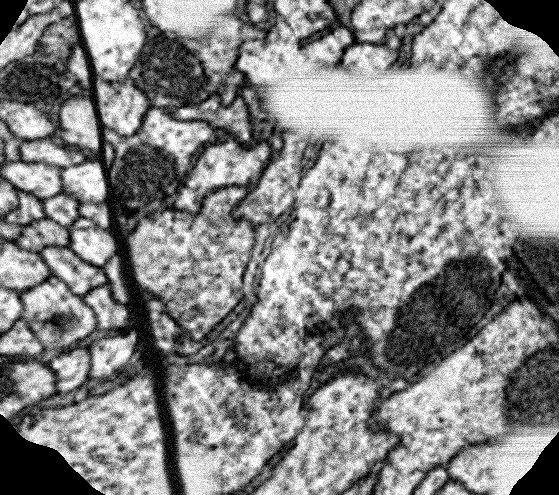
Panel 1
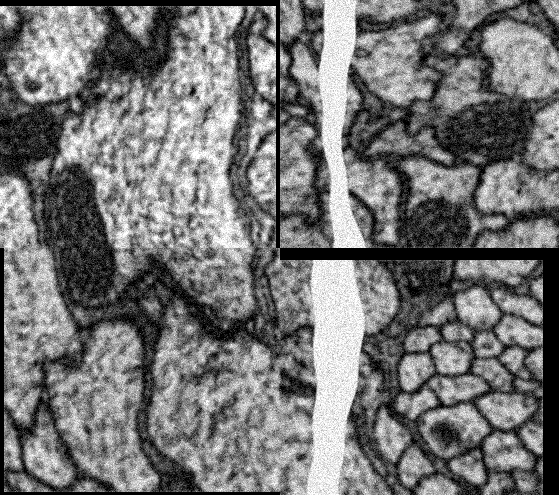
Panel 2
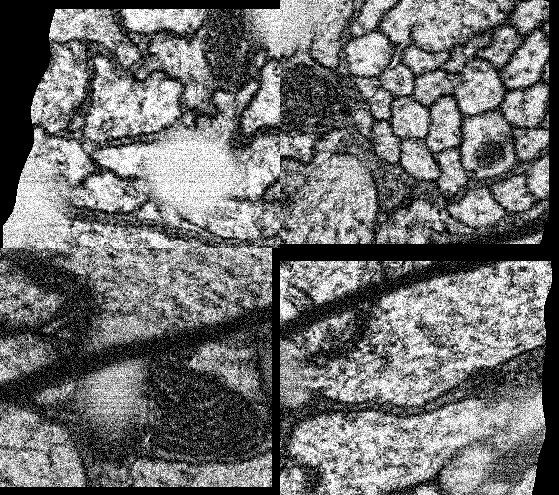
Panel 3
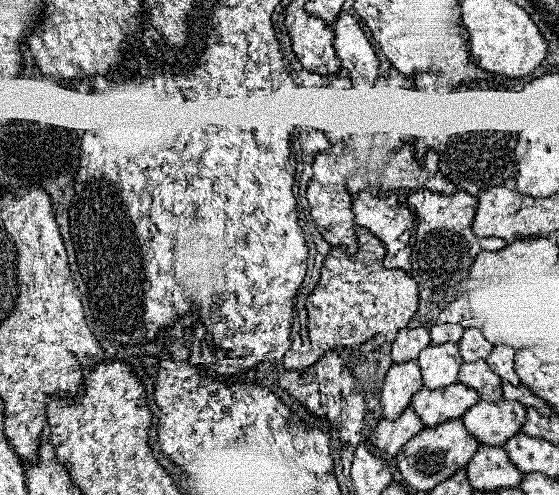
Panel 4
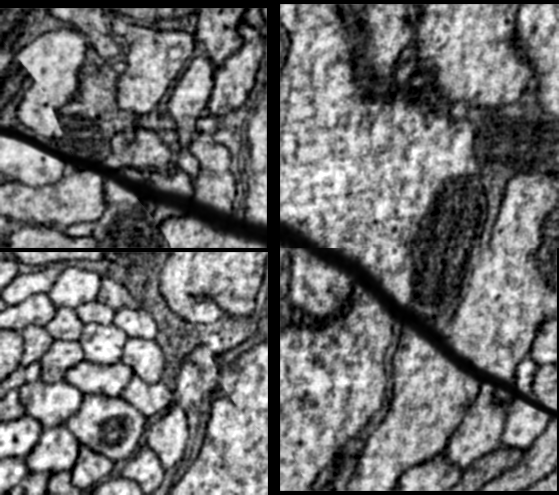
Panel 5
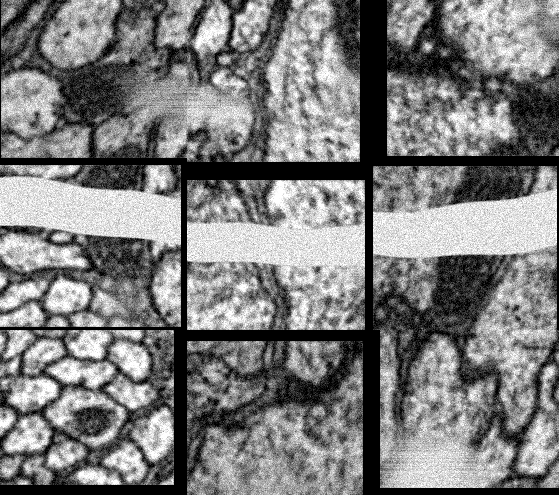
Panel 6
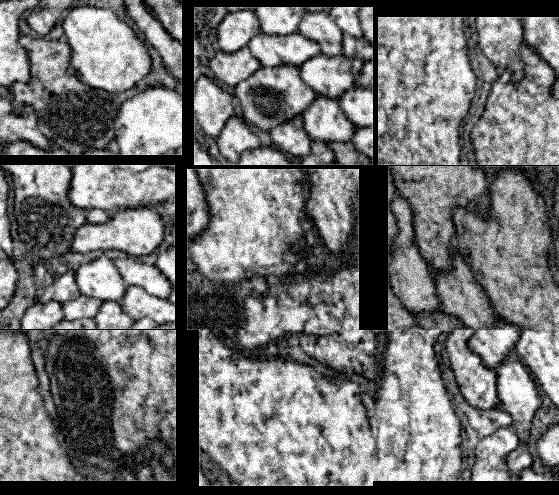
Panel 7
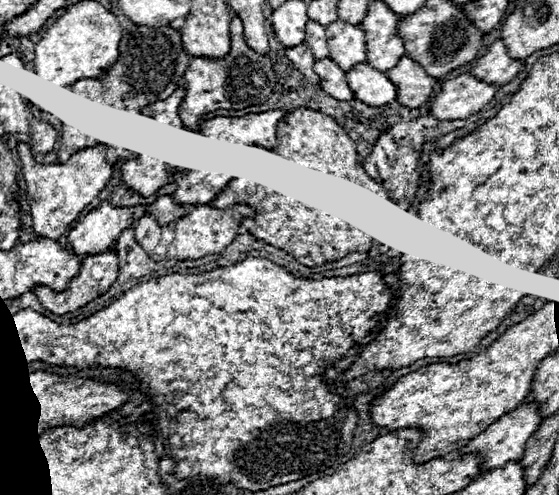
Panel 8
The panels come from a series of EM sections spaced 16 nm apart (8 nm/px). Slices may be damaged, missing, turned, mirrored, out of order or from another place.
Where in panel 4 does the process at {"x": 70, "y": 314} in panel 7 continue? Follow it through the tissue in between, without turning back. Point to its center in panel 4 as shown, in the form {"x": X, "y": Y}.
{"x": 450, "y": 332}

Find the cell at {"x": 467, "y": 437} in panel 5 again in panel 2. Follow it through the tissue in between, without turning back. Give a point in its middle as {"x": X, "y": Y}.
{"x": 45, "y": 458}

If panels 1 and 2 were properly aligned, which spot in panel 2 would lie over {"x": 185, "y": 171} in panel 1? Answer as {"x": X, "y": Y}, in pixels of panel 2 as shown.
{"x": 406, "y": 208}

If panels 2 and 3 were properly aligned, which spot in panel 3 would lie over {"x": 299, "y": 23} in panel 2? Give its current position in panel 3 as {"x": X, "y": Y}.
{"x": 73, "y": 146}

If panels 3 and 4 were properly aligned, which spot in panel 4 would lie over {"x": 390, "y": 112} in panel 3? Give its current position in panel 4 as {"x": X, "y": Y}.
{"x": 441, "y": 344}

